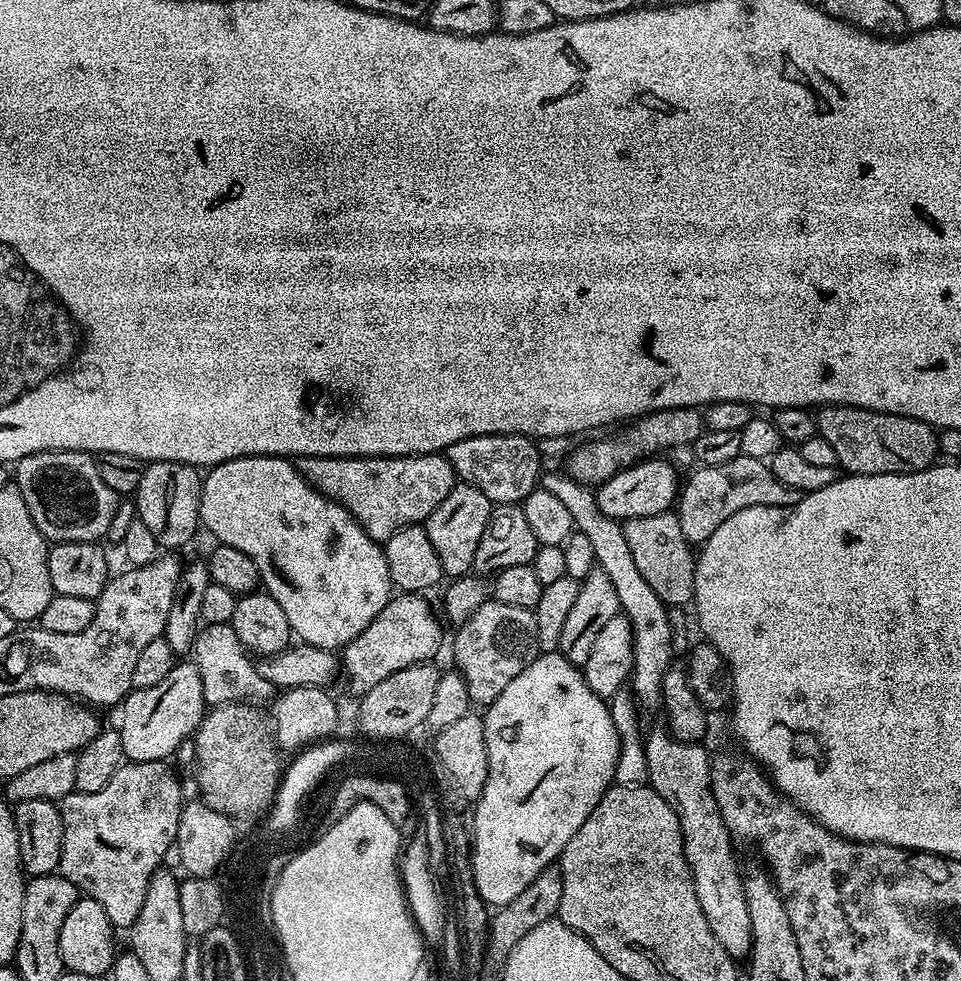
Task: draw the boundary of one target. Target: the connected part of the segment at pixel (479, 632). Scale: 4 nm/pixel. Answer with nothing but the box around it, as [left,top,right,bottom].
[452,598,538,706]

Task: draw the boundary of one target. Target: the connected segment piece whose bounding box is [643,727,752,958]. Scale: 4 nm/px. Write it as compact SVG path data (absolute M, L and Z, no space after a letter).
M663 727L656 728L652 733L643 737L644 753L646 754L646 770L648 771L648 784L678 814L678 826L682 826L684 839L684 853L686 862L690 866L690 874L694 882L694 894L698 894L698 902L702 906L702 914L706 914L706 922L710 926L710 934L718 938L722 950L734 958L747 957L751 950L750 906L746 902L744 893L744 877L741 869L736 869L736 852L732 849L734 838L726 830L722 822L722 814L718 804L714 802L712 793L712 760L703 747L703 743L682 742L676 740Z

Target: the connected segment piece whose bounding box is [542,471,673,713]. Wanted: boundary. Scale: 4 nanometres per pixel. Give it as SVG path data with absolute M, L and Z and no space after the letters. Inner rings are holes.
M545 471L542 476L542 486L547 492L554 494L554 498L559 498L562 506L566 506L566 510L570 510L573 529L587 537L594 548L595 563L599 571L604 572L606 578L610 578L618 594L620 612L628 617L632 627L634 662L630 677L630 691L641 713L659 713L662 708L664 676L673 663L672 620L668 617L669 609L658 598L658 594L650 590L646 578L642 578L642 574L639 573L638 566L630 555L630 546L626 543L621 521L611 520L609 516L598 510L596 494L591 487L578 483L563 471L560 472Z

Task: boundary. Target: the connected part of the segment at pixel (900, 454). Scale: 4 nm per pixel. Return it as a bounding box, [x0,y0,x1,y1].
[814,404,938,476]

